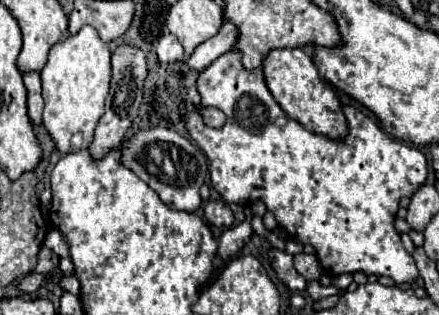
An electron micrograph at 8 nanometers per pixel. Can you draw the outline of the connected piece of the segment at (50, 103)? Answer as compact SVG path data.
M83 26L77 34L57 42L49 50L47 64L41 70L43 82L43 124L61 154L88 148L93 130L103 114L103 102L109 94L111 52L93 26Z

